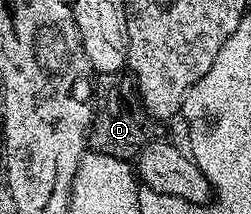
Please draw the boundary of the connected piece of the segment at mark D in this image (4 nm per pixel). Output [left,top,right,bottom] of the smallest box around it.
[88,73,152,161]

